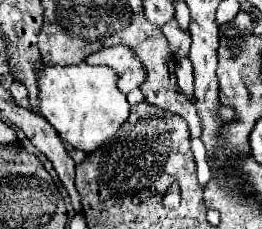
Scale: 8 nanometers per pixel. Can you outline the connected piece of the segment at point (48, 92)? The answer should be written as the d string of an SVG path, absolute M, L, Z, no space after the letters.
M78 64L78 66L44 66L38 72L38 98L40 98L40 114L56 128L58 136L72 144L74 148L80 148L84 152L96 150L100 144L104 144L112 134L120 130L120 126L126 122L130 106L126 96L116 86L116 72L108 66L90 66L90 64Z

